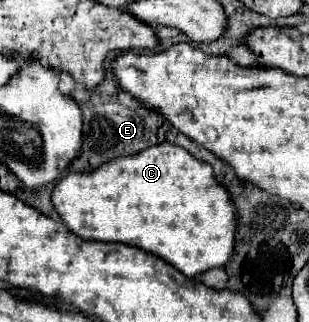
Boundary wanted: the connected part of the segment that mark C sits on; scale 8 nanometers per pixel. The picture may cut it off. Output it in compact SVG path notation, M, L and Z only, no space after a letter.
M168 142L88 174L68 174L54 186L52 202L76 236L150 250L188 278L224 266L234 256L238 208L230 192L214 178L210 164Z

